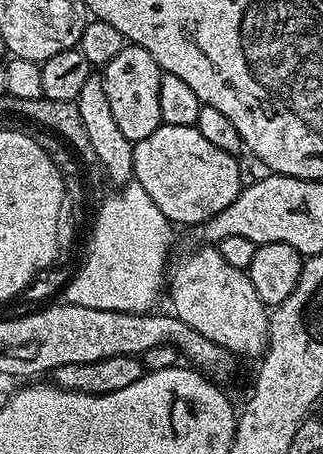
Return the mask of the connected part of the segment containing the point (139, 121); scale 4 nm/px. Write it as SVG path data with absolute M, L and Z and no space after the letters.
M124 45L121 53L117 53L117 57L113 57L113 61L109 61L106 67L102 68L101 74L105 85L105 97L109 100L109 109L112 110L121 133L129 137L132 145L149 137L149 133L160 127L163 123L161 79L165 72L159 68L149 49Z

